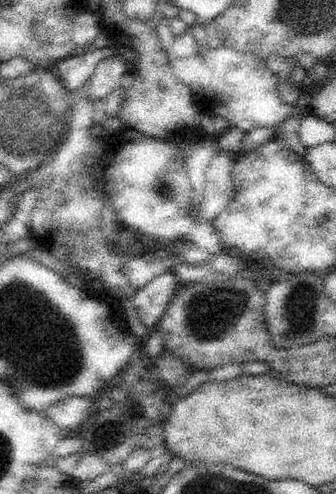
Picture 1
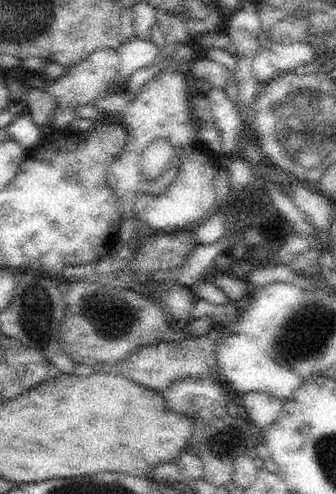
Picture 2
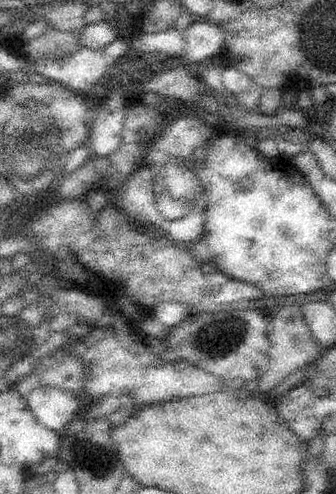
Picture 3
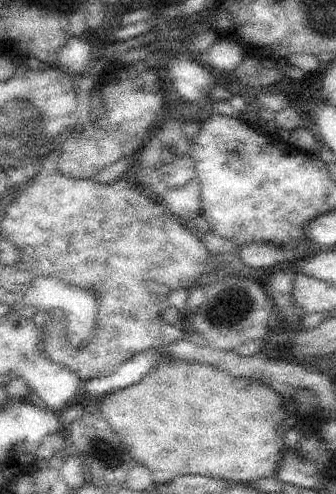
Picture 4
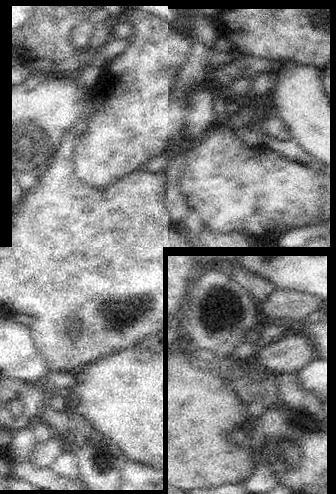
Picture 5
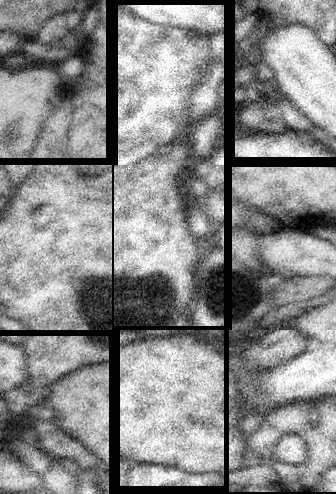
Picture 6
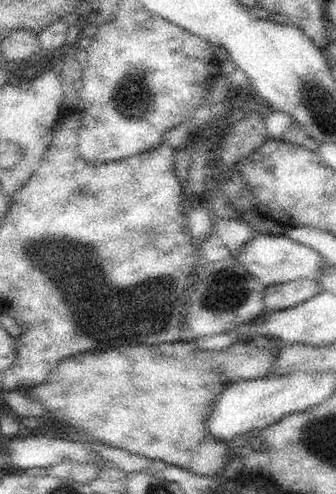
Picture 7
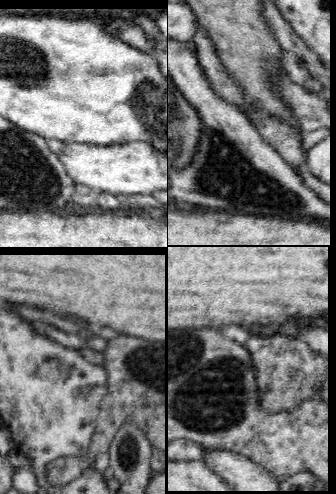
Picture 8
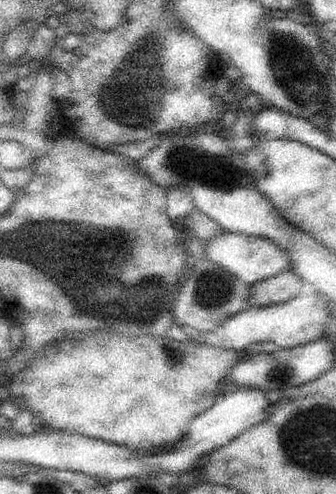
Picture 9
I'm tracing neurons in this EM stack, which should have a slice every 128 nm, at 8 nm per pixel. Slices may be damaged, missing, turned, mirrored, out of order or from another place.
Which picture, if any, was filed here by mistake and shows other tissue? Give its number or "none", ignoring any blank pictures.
8

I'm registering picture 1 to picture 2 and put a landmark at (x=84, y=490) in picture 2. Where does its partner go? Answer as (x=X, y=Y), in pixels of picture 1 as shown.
(x=238, y=488)

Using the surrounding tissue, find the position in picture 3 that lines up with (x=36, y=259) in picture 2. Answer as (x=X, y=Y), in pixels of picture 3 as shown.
(x=293, y=287)

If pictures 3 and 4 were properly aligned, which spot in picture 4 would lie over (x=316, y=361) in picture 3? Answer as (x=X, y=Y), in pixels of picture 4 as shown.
(x=320, y=332)

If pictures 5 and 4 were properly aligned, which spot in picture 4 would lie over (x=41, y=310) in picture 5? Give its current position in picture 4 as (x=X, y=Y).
(x=46, y=314)

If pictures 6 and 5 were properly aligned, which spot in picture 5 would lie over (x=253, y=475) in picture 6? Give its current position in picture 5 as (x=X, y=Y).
(x=241, y=482)

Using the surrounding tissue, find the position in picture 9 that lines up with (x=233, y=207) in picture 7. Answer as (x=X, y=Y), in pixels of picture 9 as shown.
(x=224, y=211)

